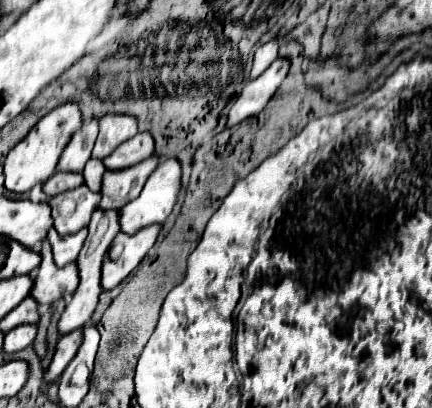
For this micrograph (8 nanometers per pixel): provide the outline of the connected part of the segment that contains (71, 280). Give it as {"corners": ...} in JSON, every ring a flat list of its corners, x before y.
{"corners":[[47,240,41,244,41,266,37,274,33,276,33,296,39,304,53,304,55,300,63,298,65,294,73,294,77,288,77,264,65,264,65,266,55,266,51,246]]}

